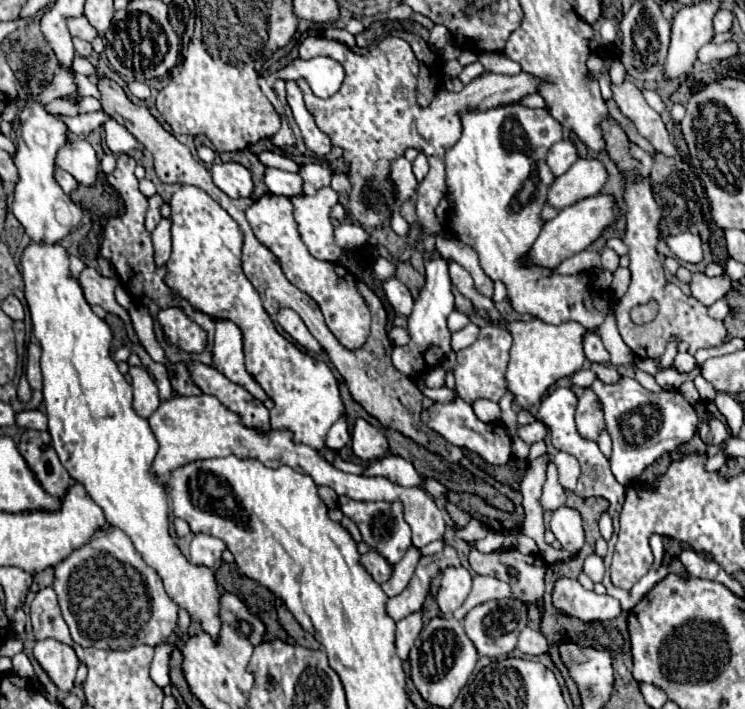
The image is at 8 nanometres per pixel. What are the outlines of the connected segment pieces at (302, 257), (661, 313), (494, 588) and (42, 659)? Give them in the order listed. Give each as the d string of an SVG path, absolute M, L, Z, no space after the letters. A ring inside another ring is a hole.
M268 192L246 210L246 218L256 238L278 258L284 276L297 288L308 292L308 296L320 306L326 326L332 329L332 334L338 338L338 342L352 352L360 350L366 344L366 338L370 336L370 310L360 292L354 288L356 278L340 264L322 262L310 256L310 252L300 240L290 200Z
M630 144L630 152L634 158L638 158L642 162L642 174L644 180L642 182L632 182L626 186L626 204L628 204L628 214L626 214L626 236L624 242L630 248L628 256L630 256L630 272L632 272L632 282L628 292L620 298L618 302L618 310L616 310L616 320L618 320L618 330L622 340L626 342L626 346L638 356L638 358L660 358L664 354L666 342L668 338L674 334L678 338L678 350L680 352L690 352L696 354L696 350L700 348L710 348L710 346L722 346L724 344L724 336L726 336L726 328L720 320L712 320L708 316L708 308L698 302L696 298L686 296L676 284L668 284L664 278L664 268L660 262L660 256L656 252L658 246L658 238L660 238L660 210L652 198L652 192L648 188L648 174L652 168L652 156L648 152L644 152L642 148L638 148L636 144ZM648 302L658 302L658 316L644 326L636 326L630 320L630 310L634 306L640 304L648 304Z
M474 576L474 584L472 584L472 592L468 594L466 602L454 612L456 620L462 620L474 606L488 602L488 600L514 600L512 596L512 588L508 588L506 582L496 580L492 576Z
M46 638L46 640L36 642L34 658L60 690L64 692L72 690L80 662L76 658L76 652L70 646L58 640Z

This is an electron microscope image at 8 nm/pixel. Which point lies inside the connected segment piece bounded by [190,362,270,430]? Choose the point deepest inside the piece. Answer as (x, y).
(254, 413)

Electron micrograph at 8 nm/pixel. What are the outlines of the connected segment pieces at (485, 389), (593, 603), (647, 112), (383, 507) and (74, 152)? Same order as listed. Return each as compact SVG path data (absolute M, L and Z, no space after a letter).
M480 326L480 334L474 344L460 350L458 356L458 368L454 370L456 378L456 392L462 400L472 404L476 398L488 398L492 402L498 402L506 394L506 380L504 370L508 364L508 350L512 346L512 336L508 330L502 330L500 326Z
M560 578L552 588L552 604L558 612L578 620L612 620L620 616L620 602L608 594L598 596L596 592L584 590L578 580Z
M624 80L622 84L612 84L610 88L614 92L614 98L616 98L616 104L620 108L620 112L624 116L628 116L636 124L638 132L660 154L674 156L676 148L670 142L670 134L668 134L668 130L666 130L660 114L648 106L648 102L644 100L642 92L630 80Z
M340 496L338 498L338 506L340 510L350 516L356 526L360 528L362 540L374 548L378 554L382 554L390 564L396 564L402 560L402 556L406 554L406 550L412 546L410 540L410 526L404 520L404 512L402 512L402 504L400 502L356 502L348 496Z
M68 140L56 154L56 166L70 172L80 184L92 186L98 174L98 158L86 140Z

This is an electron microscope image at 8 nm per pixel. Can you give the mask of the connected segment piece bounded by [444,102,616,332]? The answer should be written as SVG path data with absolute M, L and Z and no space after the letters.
M520 102L502 104L488 110L472 108L460 114L460 122L462 122L462 136L452 148L448 148L444 158L446 200L450 202L450 216L446 220L446 226L450 226L446 228L448 234L458 238L466 246L474 248L474 252L480 258L480 266L490 280L504 282L508 300L518 314L534 316L538 320L544 320L546 324L564 324L568 320L576 320L586 330L596 332L606 320L606 316L616 310L616 304L610 302L608 308L604 310L586 308L586 300L594 294L596 288L594 274L580 272L572 276L562 276L556 274L554 268L528 264L528 252L544 226L540 212L546 204L548 188L556 180L556 176L552 176L552 170L546 164L546 156L548 148L562 140L562 124L556 118L548 116L548 110L528 108L522 106Z

